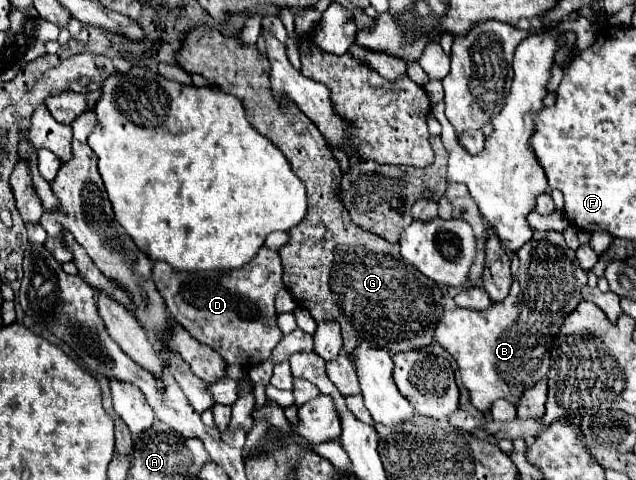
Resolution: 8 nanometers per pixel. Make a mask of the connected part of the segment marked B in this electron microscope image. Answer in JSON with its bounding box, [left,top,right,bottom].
[435,231,587,413]

